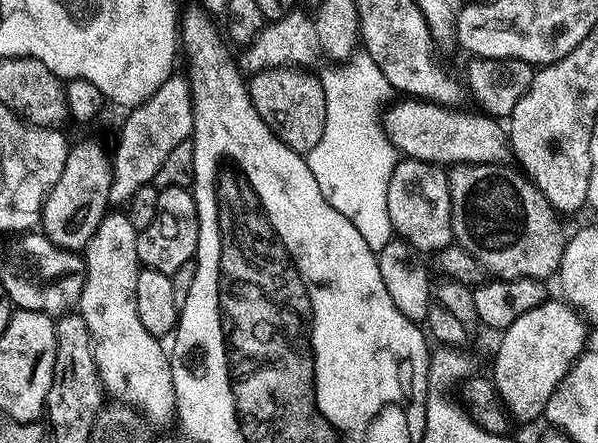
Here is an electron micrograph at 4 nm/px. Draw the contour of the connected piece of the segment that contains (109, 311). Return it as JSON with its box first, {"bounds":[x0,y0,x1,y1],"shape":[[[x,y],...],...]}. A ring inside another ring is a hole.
{"bounds":[78,212,176,426],"shape":[[[109,212],[90,236],[82,251],[84,287],[78,312],[86,320],[92,337],[92,355],[100,373],[100,384],[117,403],[129,406],[156,426],[175,419],[176,397],[172,383],[172,363],[161,339],[146,332],[138,317],[136,295],[138,276],[142,269],[136,251],[138,231],[130,224],[127,213]]]}

